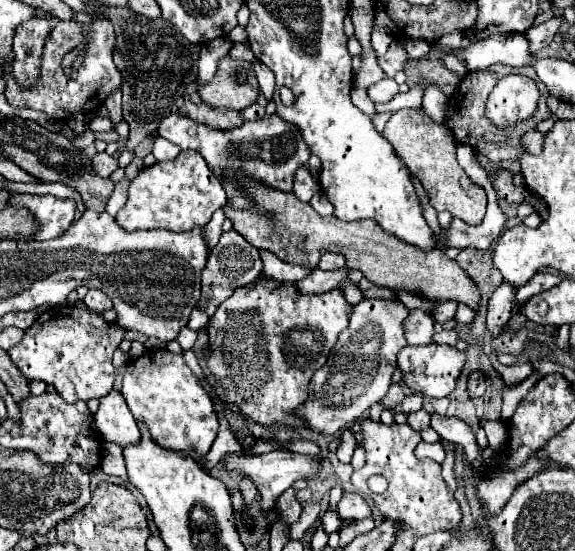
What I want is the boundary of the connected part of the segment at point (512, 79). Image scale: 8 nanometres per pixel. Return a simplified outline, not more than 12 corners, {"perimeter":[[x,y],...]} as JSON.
{"perimeter":[[509,74],[489,94],[485,118],[499,130],[531,120],[537,84]]}

